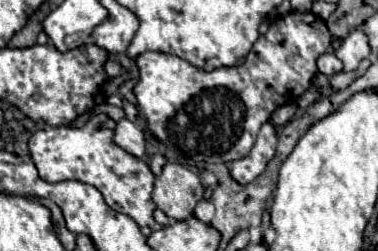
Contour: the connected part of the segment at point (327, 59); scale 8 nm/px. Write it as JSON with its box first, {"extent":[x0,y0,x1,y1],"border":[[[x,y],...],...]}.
{"extent":[317,52,343,76],"border":[[[327,52],[327,54],[323,54],[323,56],[319,56],[319,58],[317,58],[317,68],[319,68],[319,72],[321,72],[321,74],[331,76],[331,74],[335,74],[335,72],[341,72],[341,70],[343,70],[343,62],[339,62],[339,58],[337,58],[335,54]]]}

